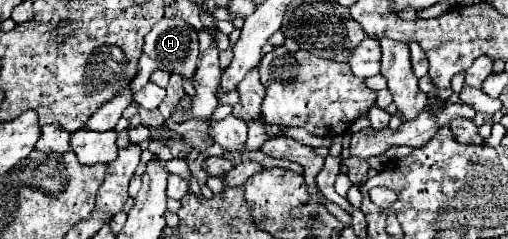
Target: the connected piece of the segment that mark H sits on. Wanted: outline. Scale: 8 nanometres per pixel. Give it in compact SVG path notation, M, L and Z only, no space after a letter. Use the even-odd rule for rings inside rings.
M161 18L145 36L143 54L163 64L163 70L191 80L199 58L197 32L179 18Z

